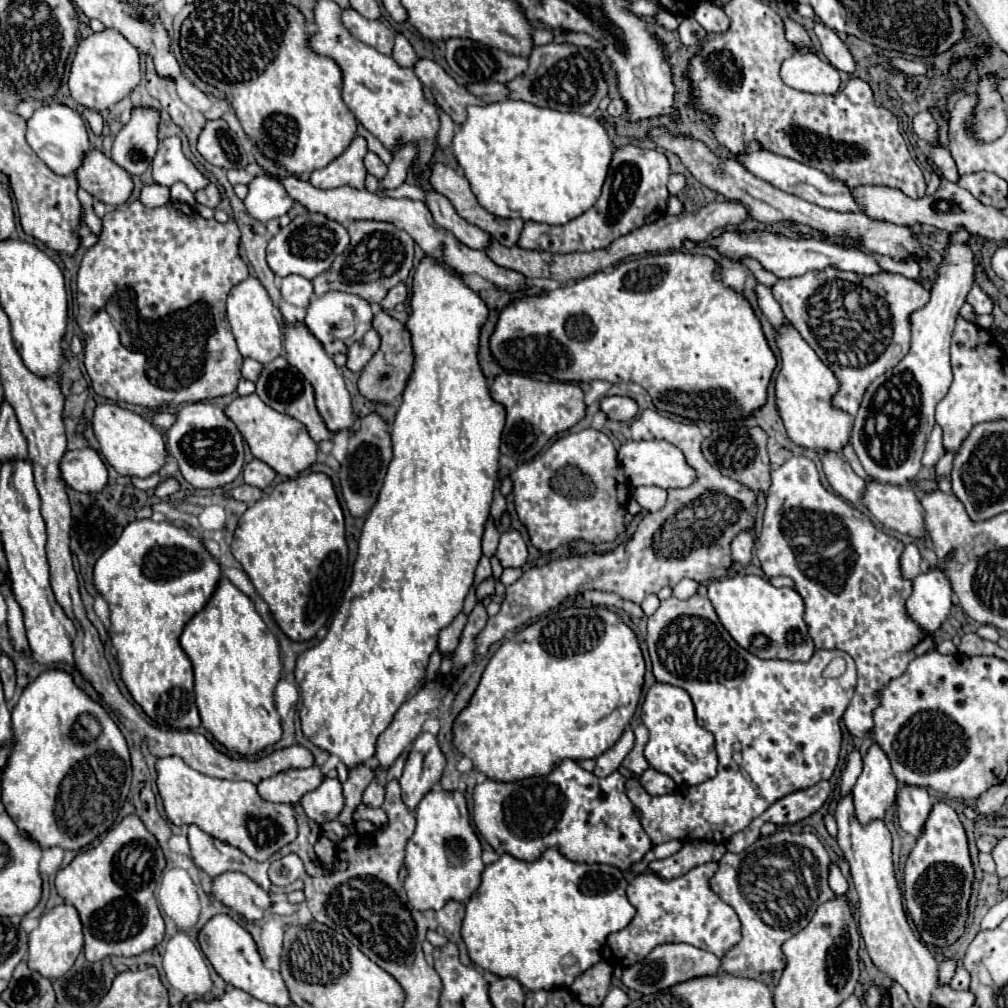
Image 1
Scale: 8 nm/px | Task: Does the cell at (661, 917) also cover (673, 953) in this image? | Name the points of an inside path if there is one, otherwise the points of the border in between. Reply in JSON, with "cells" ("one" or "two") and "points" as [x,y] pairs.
{"cells":"two","points":[[642,961],[656,946],[681,943],[713,952],[721,959]]}

